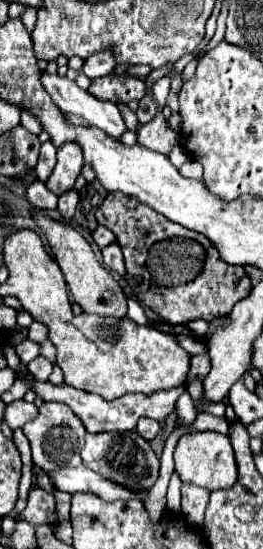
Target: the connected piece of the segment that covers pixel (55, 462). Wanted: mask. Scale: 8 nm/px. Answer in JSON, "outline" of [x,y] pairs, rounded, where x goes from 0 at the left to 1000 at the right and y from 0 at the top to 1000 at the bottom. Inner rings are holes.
{"outline":[[[163,734],[148,741],[148,756],[87,774],[87,789],[118,807],[118,825],[125,825],[125,843],[163,854],[217,854],[247,847],[308,847],[308,818],[323,811],[323,774],[308,774],[308,763],[247,738],[247,734]]]}

